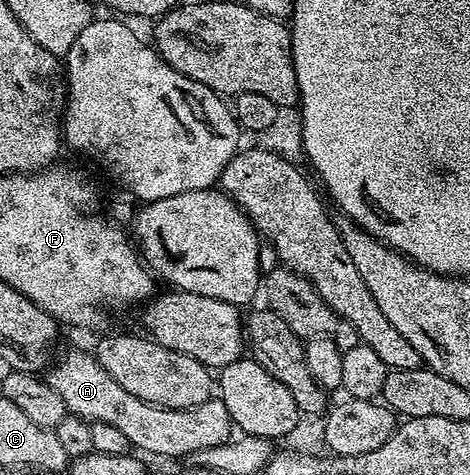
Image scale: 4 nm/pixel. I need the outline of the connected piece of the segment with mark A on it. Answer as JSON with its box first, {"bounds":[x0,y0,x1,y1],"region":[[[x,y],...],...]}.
{"bounds":[48,352,232,458],"region":[[[70,352],[58,364],[58,369],[48,382],[64,398],[67,413],[81,416],[87,422],[108,423],[128,438],[135,449],[143,448],[154,456],[182,456],[188,458],[196,450],[225,444],[232,436],[232,425],[228,406],[221,398],[211,398],[195,408],[172,410],[145,404],[136,394],[128,394],[124,386],[116,386],[116,381],[108,378],[97,359],[86,352]]]}

